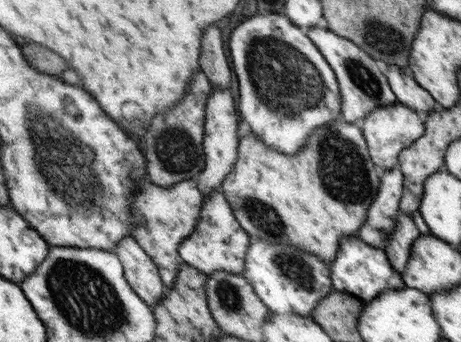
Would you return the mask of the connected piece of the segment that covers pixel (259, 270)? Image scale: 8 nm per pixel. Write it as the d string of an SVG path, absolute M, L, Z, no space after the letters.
M252 237L243 275L252 283L265 306L275 314L311 317L319 302L335 290L328 264L321 262L317 255L309 251L279 240L264 241L259 237Z

